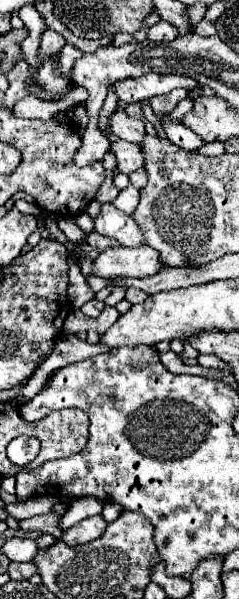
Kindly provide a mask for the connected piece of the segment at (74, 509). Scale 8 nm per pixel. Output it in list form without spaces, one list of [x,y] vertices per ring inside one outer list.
[[[82,497],[80,501],[74,499],[72,505],[70,505],[70,511],[62,517],[60,527],[62,527],[62,529],[68,529],[68,527],[74,525],[76,521],[82,521],[82,519],[86,519],[86,517],[98,515],[98,513],[102,513],[102,507],[104,507],[104,505],[100,505],[98,501],[92,501],[90,497]]]

